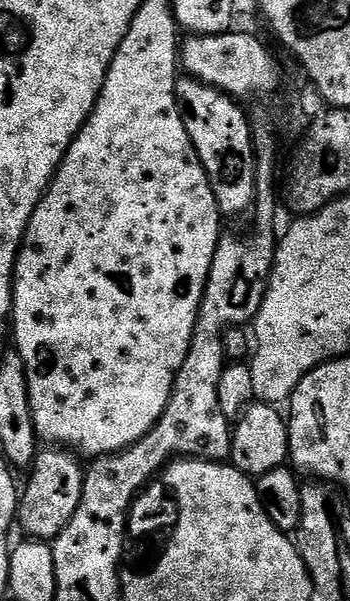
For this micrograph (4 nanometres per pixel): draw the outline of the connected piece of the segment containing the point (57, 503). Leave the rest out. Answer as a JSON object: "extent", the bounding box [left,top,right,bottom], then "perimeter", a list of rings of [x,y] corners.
{"extent":[17,449,84,541],"perimeter":[[[43,449],[35,456],[29,468],[31,476],[27,488],[22,488],[17,512],[17,527],[24,531],[27,539],[53,541],[69,525],[77,505],[81,505],[84,464],[78,454],[67,449]]]}

